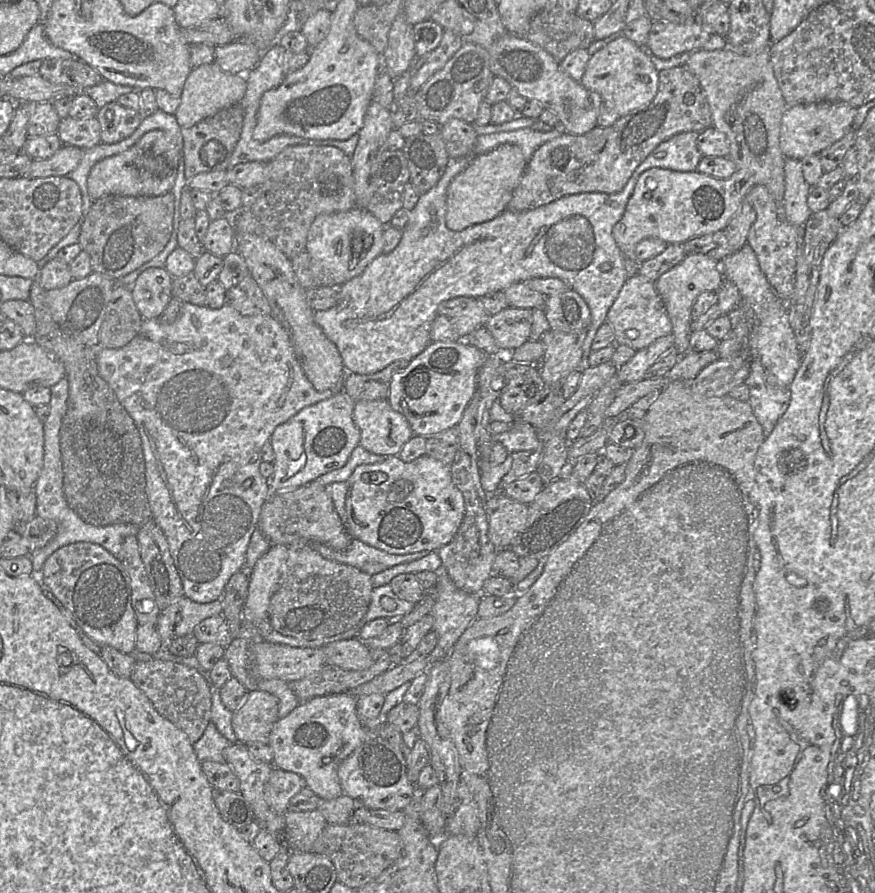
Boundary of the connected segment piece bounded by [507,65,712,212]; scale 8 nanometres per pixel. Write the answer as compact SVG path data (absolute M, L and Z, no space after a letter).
M686 65L659 71L659 87L654 99L607 127L596 126L584 134L564 131L559 137L539 146L527 162L507 209L521 212L546 205L563 196L581 192L614 193L620 191L637 166L663 141L683 132L700 133L712 126L711 110L699 79Z

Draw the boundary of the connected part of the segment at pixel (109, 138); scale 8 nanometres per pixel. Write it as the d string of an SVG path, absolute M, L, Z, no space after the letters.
M115 101L101 107L96 118L100 125L101 143L113 144L129 137L143 116L139 111L121 106Z

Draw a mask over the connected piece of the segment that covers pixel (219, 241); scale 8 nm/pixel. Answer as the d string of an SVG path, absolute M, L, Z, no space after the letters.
M226 215L220 219L212 220L202 242L204 250L224 257L235 250L235 230L232 217Z

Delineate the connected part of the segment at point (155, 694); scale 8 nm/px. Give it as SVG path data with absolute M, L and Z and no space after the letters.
M171 660L136 661L129 679L163 717L188 736L192 744L200 739L211 719L212 698L205 679L196 669Z

